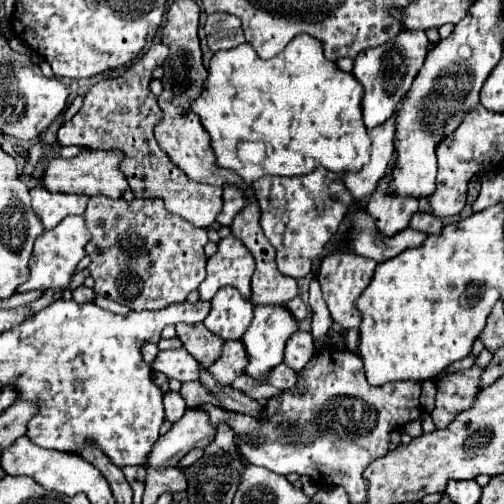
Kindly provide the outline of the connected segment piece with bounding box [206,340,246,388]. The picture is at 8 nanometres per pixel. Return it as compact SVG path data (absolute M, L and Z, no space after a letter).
M228 340L222 346L222 356L206 370L212 374L212 378L220 388L226 388L234 378L242 374L244 368L246 368L246 352L242 350L242 342Z

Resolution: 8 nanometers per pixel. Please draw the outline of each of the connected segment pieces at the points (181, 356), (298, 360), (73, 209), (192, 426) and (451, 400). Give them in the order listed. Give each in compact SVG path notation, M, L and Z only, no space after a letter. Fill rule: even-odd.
M176 348L176 350L158 352L154 370L166 374L168 378L174 378L180 382L190 382L190 380L198 380L200 364L184 348Z
M298 330L298 334L292 334L284 348L284 364L288 364L294 372L302 372L302 368L310 362L314 356L314 340L310 332Z
M36 186L30 190L32 210L40 218L44 230L52 230L70 214L84 214L88 198L78 198L74 194L50 194Z
M186 408L184 416L170 428L168 434L160 436L146 466L168 468L176 466L192 448L208 446L216 436L216 428L204 410Z
M472 366L470 370L448 372L436 378L436 408L432 420L438 430L450 426L450 422L464 410L472 408L480 388L480 376L484 368Z

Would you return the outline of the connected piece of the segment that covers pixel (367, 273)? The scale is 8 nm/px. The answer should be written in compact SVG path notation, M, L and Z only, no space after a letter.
M338 250L338 252L332 252L330 256L326 256L320 264L320 270L318 270L318 282L322 286L322 296L324 296L324 302L328 304L328 310L330 310L330 316L334 322L338 322L344 330L350 330L350 328L358 328L360 322L362 322L362 316L358 314L354 302L356 298L364 292L364 288L370 284L370 278L374 276L374 268L376 268L376 262L370 260L370 258L362 258L350 250Z

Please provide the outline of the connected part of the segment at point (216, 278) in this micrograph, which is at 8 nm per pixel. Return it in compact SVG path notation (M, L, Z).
M232 234L218 242L218 252L208 258L206 278L200 284L200 300L212 300L222 286L234 286L242 298L250 300L250 278L254 274L254 258L248 248Z

